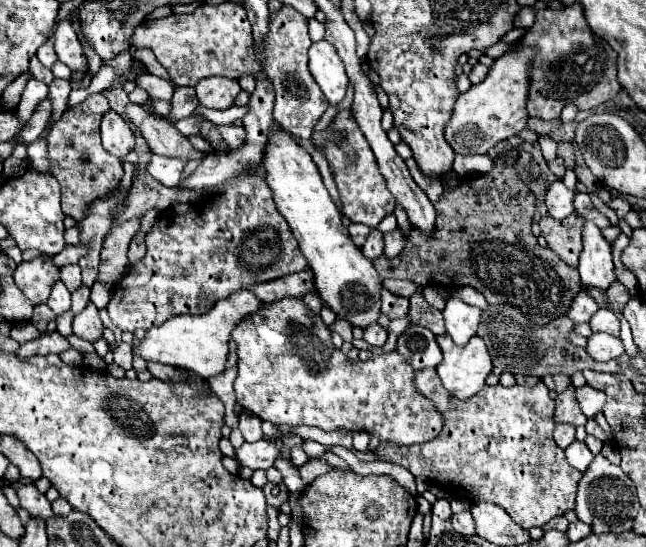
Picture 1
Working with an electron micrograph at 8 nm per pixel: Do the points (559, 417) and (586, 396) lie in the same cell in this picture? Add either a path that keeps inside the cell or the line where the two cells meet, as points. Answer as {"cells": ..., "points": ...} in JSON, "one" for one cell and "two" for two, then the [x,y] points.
{"cells":"two","points":[[575,388],[575,398],[578,402],[579,408],[582,410],[582,413],[584,413],[584,415],[586,415],[587,418],[589,418]]}

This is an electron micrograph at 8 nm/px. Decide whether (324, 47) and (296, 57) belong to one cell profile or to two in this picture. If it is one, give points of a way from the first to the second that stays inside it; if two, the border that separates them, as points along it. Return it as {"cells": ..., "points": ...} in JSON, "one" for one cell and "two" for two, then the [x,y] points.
{"cells":"two","points":[[313,42],[310,49],[308,49],[309,70],[322,93],[326,95],[329,105]]}

